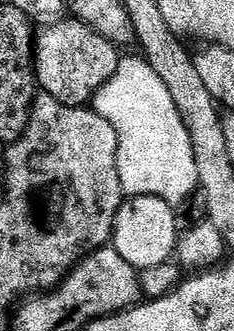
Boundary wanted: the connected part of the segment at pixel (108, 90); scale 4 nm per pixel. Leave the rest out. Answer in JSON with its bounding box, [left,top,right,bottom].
[90,59,197,206]

